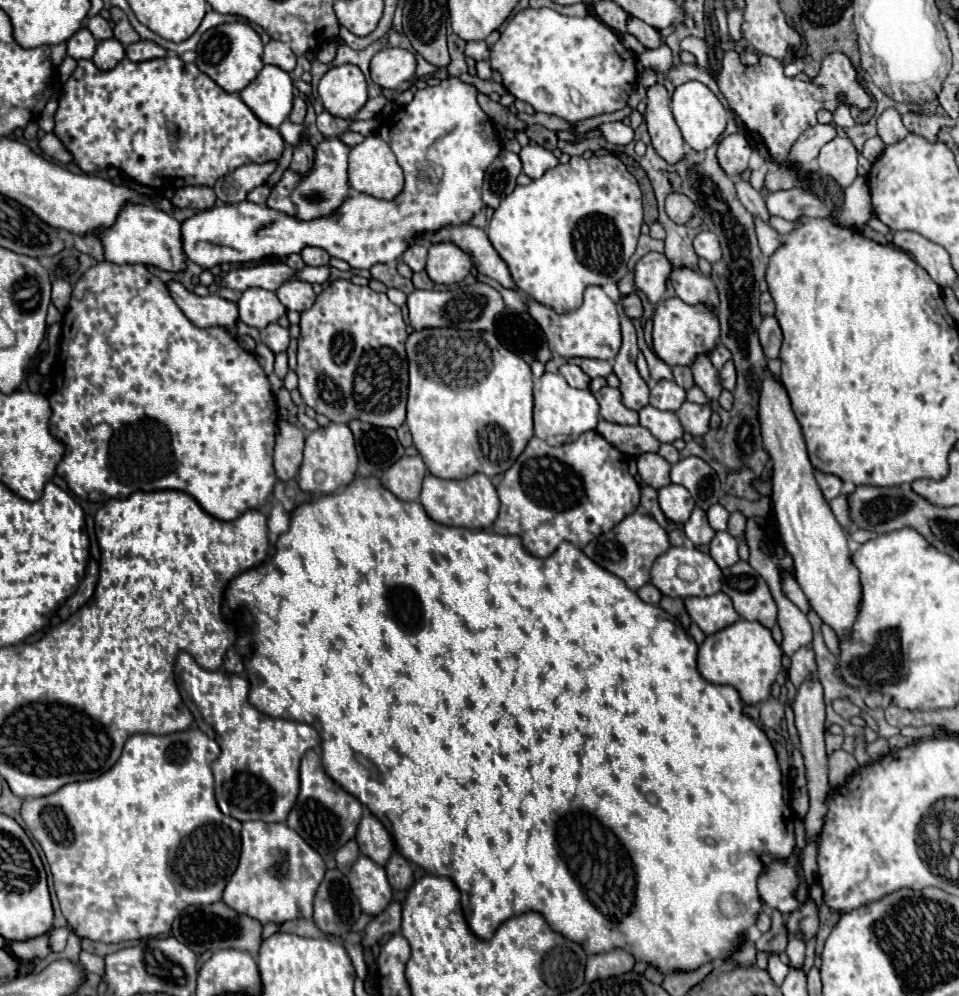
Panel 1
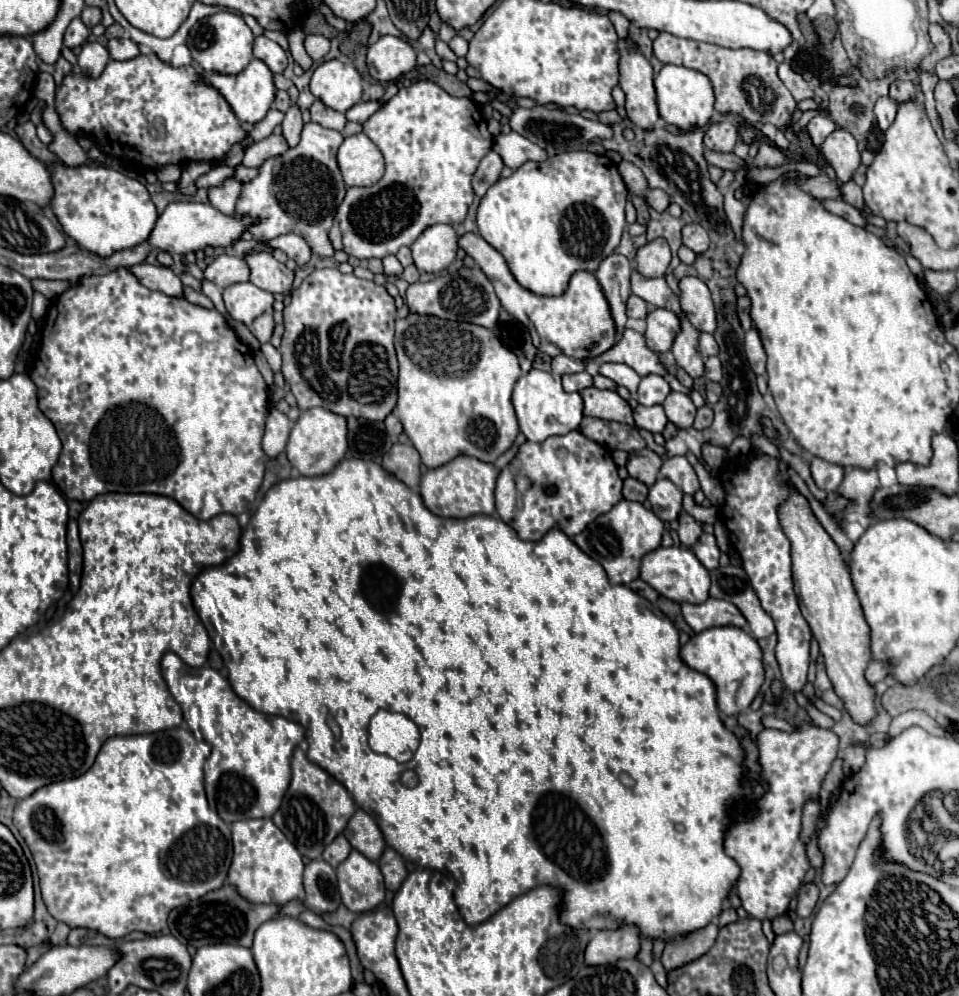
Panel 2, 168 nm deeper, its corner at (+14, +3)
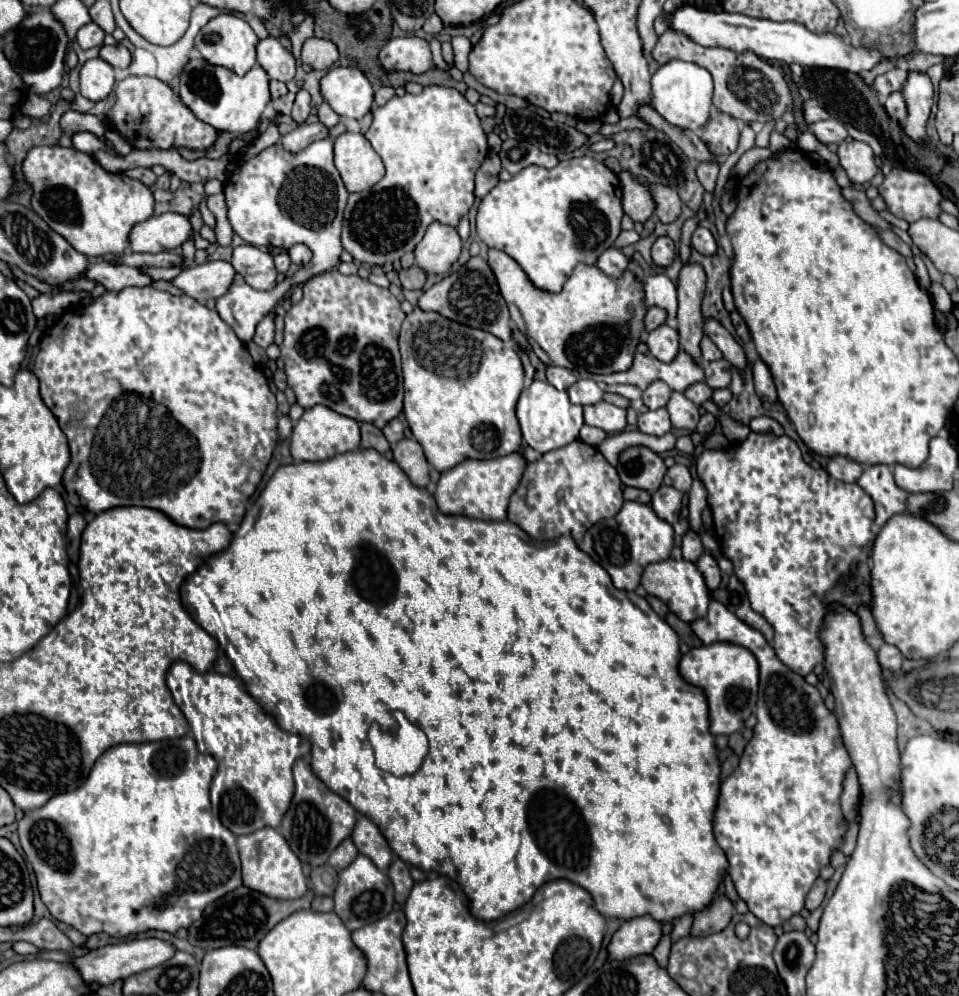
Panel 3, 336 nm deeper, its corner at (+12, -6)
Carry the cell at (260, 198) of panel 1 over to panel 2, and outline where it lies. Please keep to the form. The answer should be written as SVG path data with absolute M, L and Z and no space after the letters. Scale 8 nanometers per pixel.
M228 179L222 187L214 187L214 189L208 191L210 203L218 211L232 215L236 211L236 201L240 197L240 189L242 189L242 183L238 179Z

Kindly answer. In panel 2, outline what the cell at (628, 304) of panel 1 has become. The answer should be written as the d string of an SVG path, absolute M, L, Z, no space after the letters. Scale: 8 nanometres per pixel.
M630 295L628 297L628 303L626 303L626 315L628 317L634 317L634 319L640 319L640 317L644 319L646 313L648 313L648 305L640 297Z

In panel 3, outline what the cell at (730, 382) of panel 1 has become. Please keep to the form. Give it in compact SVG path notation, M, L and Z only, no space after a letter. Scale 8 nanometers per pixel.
M714 360L714 362L706 362L704 364L704 372L706 372L706 384L710 388L728 388L730 380L732 380L732 372L730 372L730 364L728 360Z

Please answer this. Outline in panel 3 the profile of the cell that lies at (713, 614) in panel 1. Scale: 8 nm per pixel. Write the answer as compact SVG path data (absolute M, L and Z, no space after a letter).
M714 598L710 600L708 614L700 620L694 620L690 626L704 644L738 644L748 648L758 658L758 722L754 726L752 740L746 744L744 754L740 756L738 770L734 770L720 786L713 830L718 846L728 858L728 874L736 886L738 896L748 904L750 912L756 918L764 920L768 926L780 926L804 908L806 894L820 876L820 868L830 864L832 854L840 848L840 840L846 836L846 820L840 808L840 794L852 762L842 744L836 714L826 708L818 688L808 684L804 676L792 672L786 664L782 664L774 648L758 630L738 620L734 612L730 612L722 602Z

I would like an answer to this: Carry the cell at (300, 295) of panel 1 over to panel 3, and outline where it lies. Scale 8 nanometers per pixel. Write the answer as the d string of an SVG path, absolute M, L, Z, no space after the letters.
M252 244L236 246L230 264L256 290L272 290L276 286L278 272L274 268L272 256Z

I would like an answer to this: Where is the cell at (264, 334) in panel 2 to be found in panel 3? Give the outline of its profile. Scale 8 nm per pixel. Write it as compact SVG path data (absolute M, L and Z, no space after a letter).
M264 316L260 320L260 324L256 326L254 342L262 348L268 348L274 342L274 320L272 320L272 316Z

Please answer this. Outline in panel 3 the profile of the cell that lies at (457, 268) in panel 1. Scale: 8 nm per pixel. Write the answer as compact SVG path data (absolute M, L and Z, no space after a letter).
M432 222L422 242L416 246L414 256L416 264L424 268L428 274L446 274L450 266L458 260L460 250L462 250L462 240L456 228Z

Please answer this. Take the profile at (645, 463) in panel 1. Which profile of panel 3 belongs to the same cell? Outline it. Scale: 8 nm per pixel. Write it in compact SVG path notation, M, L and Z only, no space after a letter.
M630 446L620 452L616 472L624 486L656 492L666 474L666 464L650 448Z

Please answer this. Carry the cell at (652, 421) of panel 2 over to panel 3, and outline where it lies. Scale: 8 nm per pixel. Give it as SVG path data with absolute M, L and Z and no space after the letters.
M666 408L646 410L638 416L638 430L642 430L644 434L664 436L666 432L670 432L670 428L672 428L672 424L670 424L670 416L668 416Z

